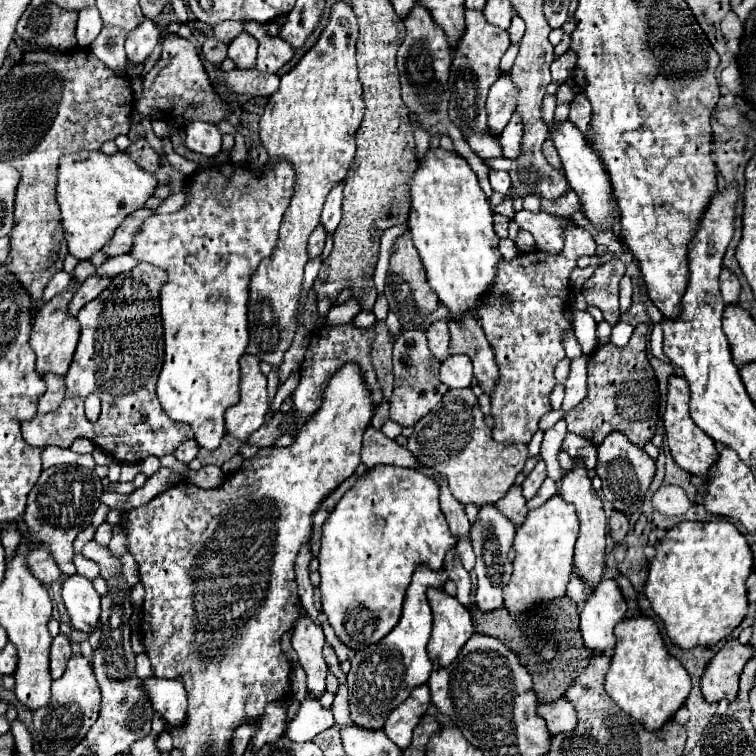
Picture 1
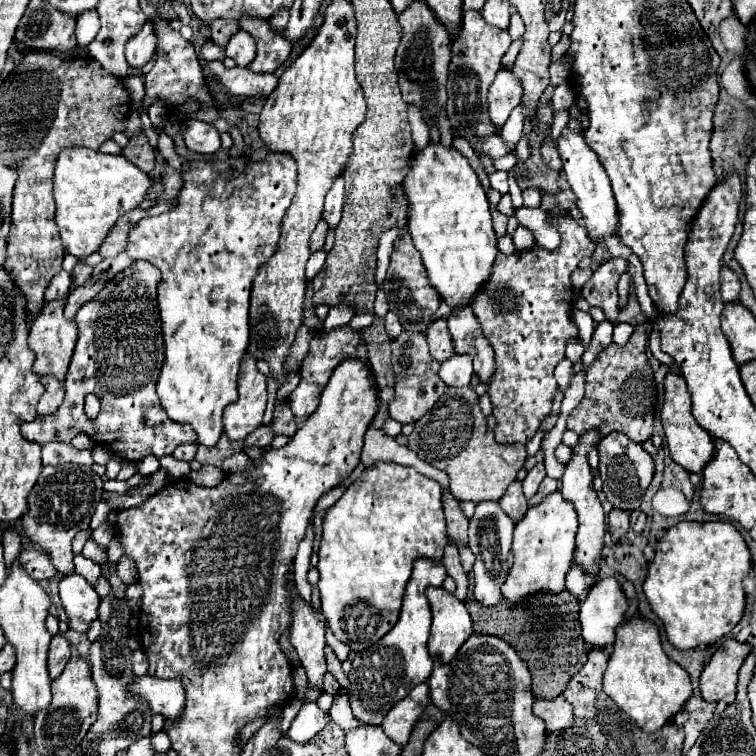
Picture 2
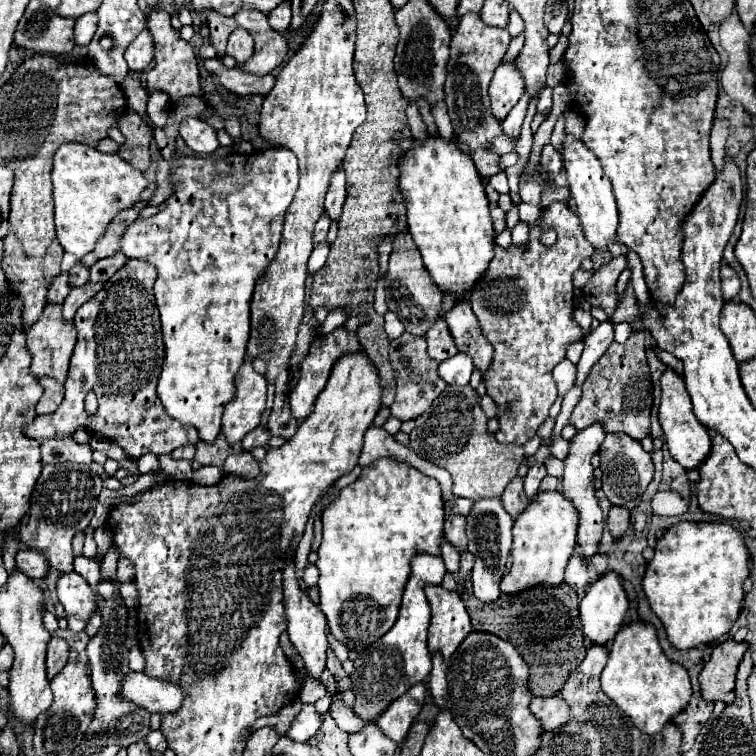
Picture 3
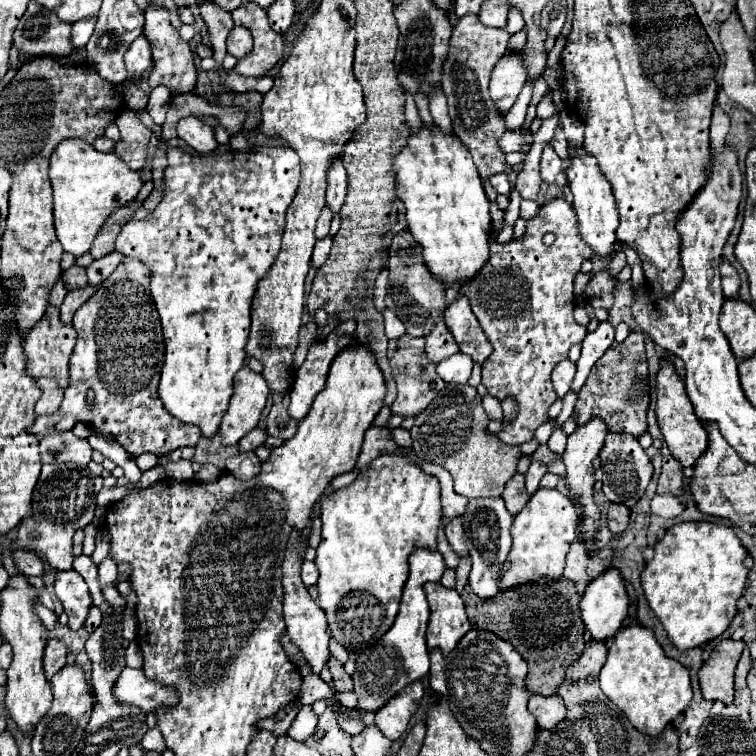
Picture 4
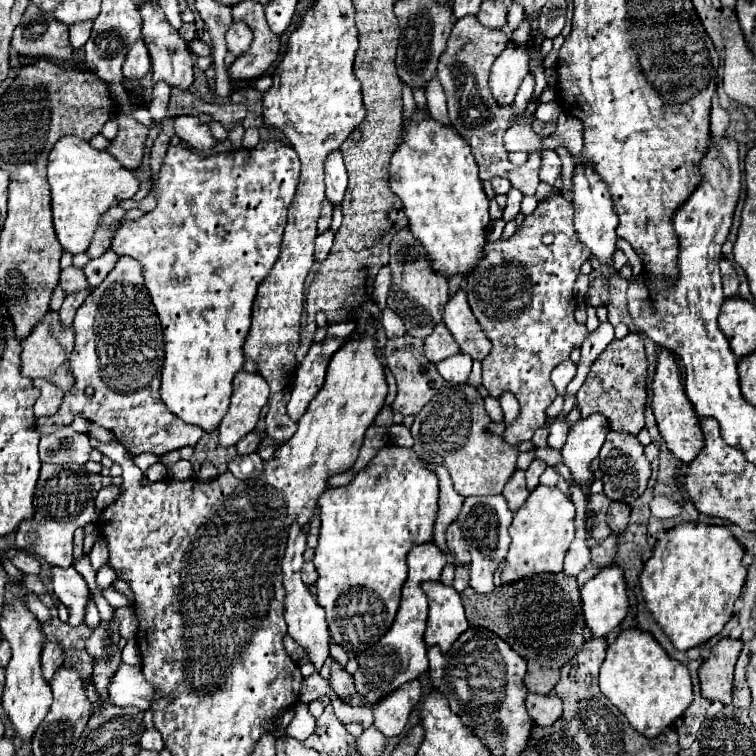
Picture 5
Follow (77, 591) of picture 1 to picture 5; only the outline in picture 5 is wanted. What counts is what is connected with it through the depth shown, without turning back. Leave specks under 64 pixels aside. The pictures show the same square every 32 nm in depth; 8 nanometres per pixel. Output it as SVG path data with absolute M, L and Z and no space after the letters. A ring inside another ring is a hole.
M50 566L50 582L54 588L56 598L68 608L70 612L70 624L76 626L84 620L86 612L86 602L88 602L88 586L86 580L70 568L60 568L60 566Z

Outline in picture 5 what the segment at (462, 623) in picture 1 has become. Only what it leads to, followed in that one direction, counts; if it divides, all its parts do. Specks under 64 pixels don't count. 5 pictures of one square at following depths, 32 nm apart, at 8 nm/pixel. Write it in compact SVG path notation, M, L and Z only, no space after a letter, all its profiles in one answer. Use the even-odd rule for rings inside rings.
M440 580L424 582L422 590L428 596L430 606L424 642L428 646L438 646L442 652L448 652L456 636L468 628L460 594Z

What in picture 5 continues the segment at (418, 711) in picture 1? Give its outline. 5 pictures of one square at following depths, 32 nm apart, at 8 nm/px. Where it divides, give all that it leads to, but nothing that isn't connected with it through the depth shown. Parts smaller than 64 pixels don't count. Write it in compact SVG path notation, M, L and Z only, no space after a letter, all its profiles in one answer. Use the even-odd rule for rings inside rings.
M410 680L402 684L398 690L390 692L386 698L374 702L370 708L374 712L374 726L384 736L398 736L406 722L410 710L418 704L422 696L422 686L418 680Z

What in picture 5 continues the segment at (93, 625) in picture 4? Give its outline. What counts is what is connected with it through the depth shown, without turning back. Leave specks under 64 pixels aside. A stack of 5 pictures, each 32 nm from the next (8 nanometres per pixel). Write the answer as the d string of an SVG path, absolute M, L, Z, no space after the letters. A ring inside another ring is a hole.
M90 594L89 602L86 606L85 622L91 630L96 629L100 623L99 612L92 594Z

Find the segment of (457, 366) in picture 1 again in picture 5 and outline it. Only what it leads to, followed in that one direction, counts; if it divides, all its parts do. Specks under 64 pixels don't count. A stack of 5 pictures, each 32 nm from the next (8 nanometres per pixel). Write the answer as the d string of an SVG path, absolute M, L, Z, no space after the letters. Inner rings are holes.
M456 354L450 356L448 360L442 360L438 364L438 372L446 382L454 382L454 384L464 384L470 376L472 370L472 358L464 356L464 354Z

